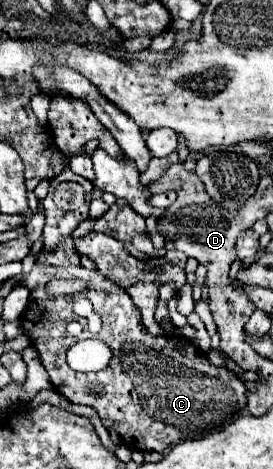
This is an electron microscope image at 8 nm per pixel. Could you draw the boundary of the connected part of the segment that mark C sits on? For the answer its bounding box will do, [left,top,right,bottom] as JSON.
[22,168,248,452]

